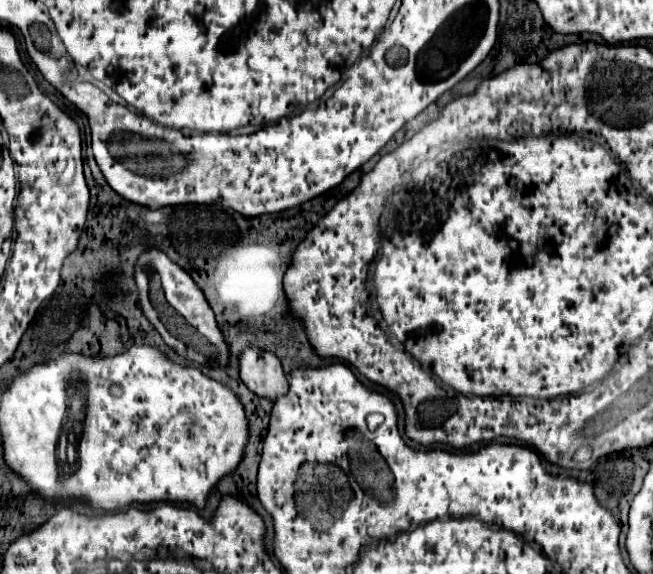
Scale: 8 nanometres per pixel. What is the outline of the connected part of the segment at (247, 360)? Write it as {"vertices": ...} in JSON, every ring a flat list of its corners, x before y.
{"vertices":[[248,345,242,349,238,363,240,379,256,395,274,399,276,395,282,395,288,389,288,381,280,365,280,359,272,351]]}

